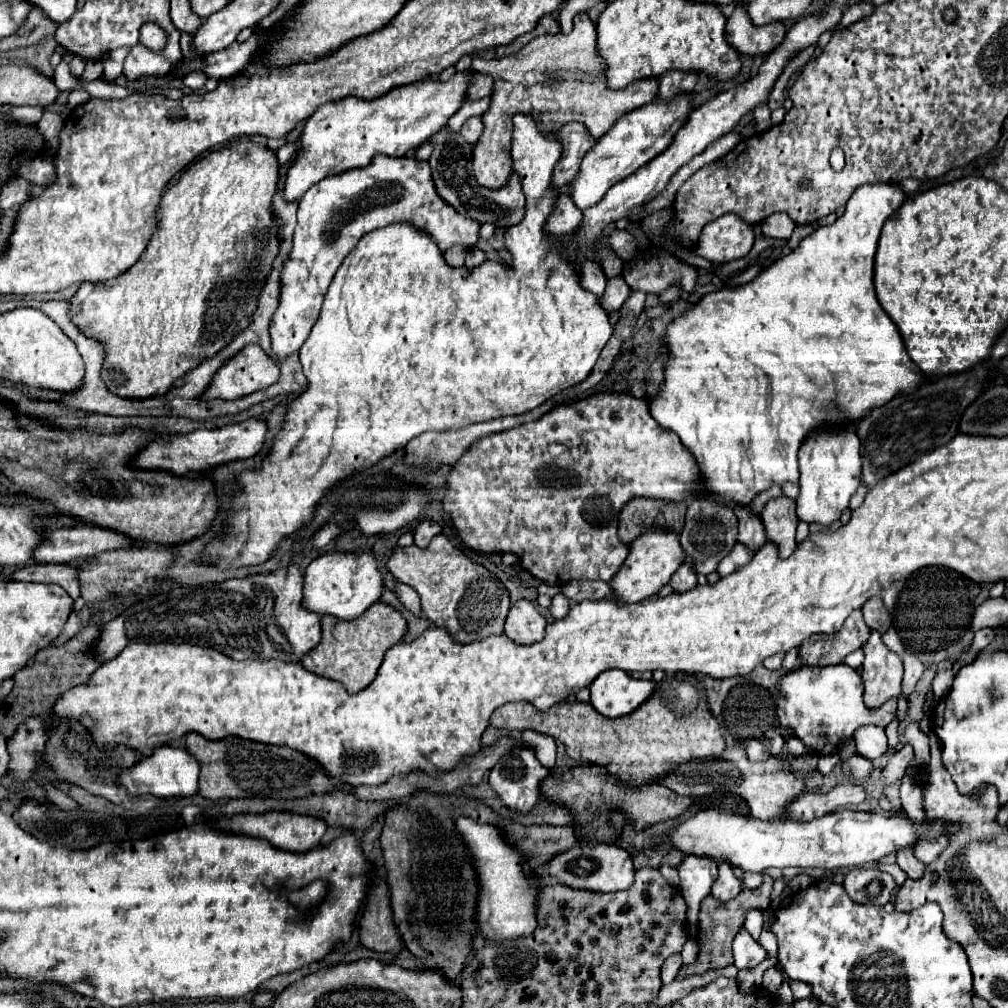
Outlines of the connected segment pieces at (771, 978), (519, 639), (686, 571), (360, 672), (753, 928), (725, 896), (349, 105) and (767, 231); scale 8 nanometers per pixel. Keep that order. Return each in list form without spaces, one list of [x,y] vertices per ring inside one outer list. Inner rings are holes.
[[[770,967],[766,973],[764,973],[764,983],[762,983],[762,987],[766,989],[766,991],[770,991],[770,993],[778,993],[778,989],[780,989],[780,985],[782,985],[782,975],[780,975],[780,971],[776,969],[776,967]]]
[[[520,599],[510,607],[504,633],[512,641],[520,645],[528,645],[544,637],[544,627],[546,627],[546,619],[540,615],[536,605],[528,599]]]
[[[682,563],[678,571],[670,577],[670,585],[674,591],[688,591],[696,587],[696,569],[690,563]]]
[[[382,601],[374,603],[368,611],[364,611],[360,617],[352,621],[342,621],[332,615],[322,615],[320,623],[322,623],[322,639],[314,647],[314,651],[302,657],[300,663],[308,671],[320,677],[340,681],[348,693],[358,693],[364,687],[368,687],[370,681],[374,681],[382,665],[384,653],[394,643],[398,643],[406,633],[406,619],[394,607]]]
[[[754,907],[754,909],[750,909],[748,913],[746,913],[746,923],[744,923],[744,927],[750,931],[750,935],[754,937],[754,939],[758,939],[760,937],[760,931],[762,931],[762,925],[764,925],[764,915],[772,915],[772,907],[768,907],[768,909],[758,909],[758,907]]]
[[[720,863],[718,869],[720,869],[720,873],[718,873],[718,879],[716,879],[714,887],[712,887],[712,895],[718,901],[732,901],[742,891],[742,883],[734,875],[734,871],[732,871],[732,867],[728,863]]]
[[[460,71],[448,81],[416,81],[390,89],[386,95],[368,101],[360,97],[346,97],[342,101],[320,107],[304,127],[300,137],[300,155],[292,169],[288,169],[284,197],[286,201],[300,199],[314,183],[350,169],[368,167],[378,153],[402,157],[410,149],[418,149],[432,135],[436,135],[448,119],[464,105],[468,87],[476,71]]]
[[[774,213],[768,219],[760,223],[762,233],[766,237],[778,237],[778,239],[790,239],[796,223],[786,213]]]

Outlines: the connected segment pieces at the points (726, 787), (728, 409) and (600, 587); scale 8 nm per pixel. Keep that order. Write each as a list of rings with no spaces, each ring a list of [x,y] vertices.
[[[736,743],[732,745],[732,755],[726,753],[726,757],[722,759],[692,759],[680,763],[668,775],[658,779],[658,783],[686,797],[698,797],[716,791],[736,793],[748,803],[752,817],[768,821],[768,819],[780,819],[784,815],[786,805],[804,789],[804,781],[806,781],[804,777],[806,777],[804,771],[798,769],[794,771],[794,763],[776,757],[752,763],[746,755],[744,743]]]
[[[890,183],[882,185],[862,185],[854,195],[850,197],[846,211],[842,217],[838,217],[832,225],[828,227],[818,227],[812,235],[808,235],[798,249],[790,251],[788,255],[780,257],[774,261],[770,267],[766,267],[754,281],[736,287],[736,289],[720,289],[714,293],[704,295],[692,307],[686,311],[682,317],[674,319],[668,327],[668,353],[670,359],[666,363],[666,379],[662,387],[662,395],[650,403],[650,413],[654,419],[674,431],[682,445],[690,449],[690,453],[696,457],[700,471],[704,475],[704,487],[710,495],[718,495],[724,501],[732,503],[750,503],[760,491],[764,491],[772,481],[784,483],[784,481],[798,481],[798,447],[802,445],[804,437],[816,429],[822,423],[858,423],[872,407],[880,407],[882,403],[888,403],[898,391],[910,391],[910,387],[916,387],[918,383],[924,381],[924,375],[914,367],[914,361],[908,357],[904,349],[904,341],[900,337],[898,327],[888,319],[886,311],[880,307],[876,293],[874,293],[874,253],[876,253],[876,243],[880,237],[880,229],[884,221],[894,215],[900,205],[908,199],[908,195],[898,187]]]
[[[574,581],[574,583],[566,583],[562,587],[562,593],[572,603],[580,603],[582,599],[610,599],[610,597],[614,597],[614,591],[612,591],[610,583],[604,583],[604,581]]]

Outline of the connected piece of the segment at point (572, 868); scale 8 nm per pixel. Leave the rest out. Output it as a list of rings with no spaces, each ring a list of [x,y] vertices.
[[[598,843],[598,845],[590,845],[590,847],[572,847],[560,855],[556,855],[550,861],[548,873],[552,877],[556,877],[562,885],[574,887],[574,889],[586,889],[586,891],[600,891],[600,893],[608,893],[608,891],[620,891],[620,889],[628,889],[634,883],[634,863],[630,853],[626,853],[624,849],[616,847],[616,845],[606,845],[606,843]]]

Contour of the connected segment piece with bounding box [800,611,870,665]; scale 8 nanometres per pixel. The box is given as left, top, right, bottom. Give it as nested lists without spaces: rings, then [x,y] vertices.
[[[854,611],[834,635],[824,635],[818,639],[806,639],[800,647],[800,657],[804,665],[836,665],[844,657],[868,639],[870,627],[864,623],[862,613]]]

